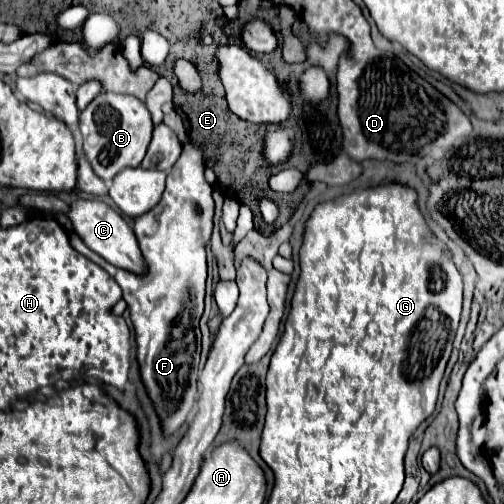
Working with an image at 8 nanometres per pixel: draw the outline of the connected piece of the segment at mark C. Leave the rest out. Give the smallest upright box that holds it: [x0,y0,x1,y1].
[67,200,147,276]

